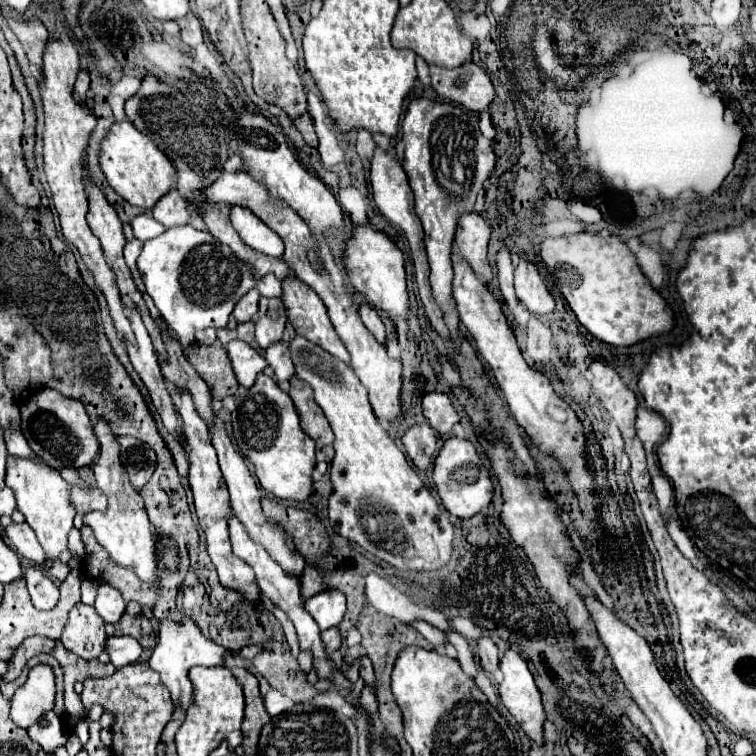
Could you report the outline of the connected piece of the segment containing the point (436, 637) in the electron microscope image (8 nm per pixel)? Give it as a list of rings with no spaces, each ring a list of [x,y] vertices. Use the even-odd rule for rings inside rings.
[[[423,620],[413,622],[413,626],[415,626],[435,648],[439,648],[439,650],[445,648],[445,644],[447,644],[447,634],[445,634],[443,630],[439,630],[439,628],[431,626],[429,622],[423,622]]]

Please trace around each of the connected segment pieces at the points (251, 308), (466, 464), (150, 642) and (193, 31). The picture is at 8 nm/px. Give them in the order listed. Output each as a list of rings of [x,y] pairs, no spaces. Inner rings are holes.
[[[253,288],[249,290],[235,306],[233,316],[237,322],[249,322],[257,314],[257,302],[259,302],[259,292]]]
[[[449,438],[445,440],[443,448],[439,450],[433,466],[433,484],[439,492],[441,504],[447,508],[451,516],[457,518],[471,518],[483,508],[491,504],[493,498],[493,482],[491,478],[477,478],[481,468],[479,454],[475,446],[469,440],[459,440],[459,438]]]
[[[129,602],[121,620],[115,624],[115,634],[117,636],[133,636],[135,640],[141,642],[143,648],[153,648],[155,646],[155,628],[151,620],[143,614],[141,606],[137,602]]]
[[[189,12],[185,18],[181,18],[179,22],[179,28],[181,28],[181,38],[187,46],[191,48],[197,48],[199,44],[203,44],[203,30],[201,30],[201,24],[197,22],[197,18]]]

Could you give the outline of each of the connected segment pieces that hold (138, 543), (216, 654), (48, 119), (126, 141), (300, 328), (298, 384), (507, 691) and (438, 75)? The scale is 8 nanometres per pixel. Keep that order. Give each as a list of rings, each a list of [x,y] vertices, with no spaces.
[[[97,418],[95,422],[95,436],[101,442],[99,456],[93,464],[93,474],[97,480],[97,488],[107,496],[107,510],[105,512],[91,512],[85,516],[85,524],[93,528],[99,544],[109,552],[111,560],[129,566],[143,582],[151,582],[157,578],[157,554],[155,554],[155,532],[147,518],[143,498],[131,486],[125,468],[119,460],[119,442],[111,432],[111,426],[105,418]]]
[[[169,618],[161,620],[159,626],[159,642],[153,650],[153,656],[149,660],[149,666],[159,672],[161,682],[169,688],[171,698],[177,706],[181,706],[183,710],[187,710],[191,706],[191,698],[193,698],[193,686],[189,680],[189,668],[197,666],[197,664],[215,664],[221,666],[223,658],[225,658],[227,650],[223,646],[217,646],[215,642],[207,640],[199,626],[193,622],[193,618],[183,618],[183,622],[171,622]]]
[[[65,36],[57,42],[49,42],[45,58],[43,58],[43,76],[39,78],[39,88],[41,88],[43,106],[45,106],[45,134],[43,134],[45,174],[47,174],[49,188],[53,192],[53,204],[57,208],[65,240],[79,250],[81,260],[85,262],[87,270],[93,274],[99,290],[103,292],[113,326],[117,330],[117,336],[121,340],[131,342],[133,330],[123,312],[119,288],[115,286],[115,276],[109,270],[109,266],[105,264],[99,238],[91,232],[91,228],[85,220],[87,210],[89,210],[89,200],[87,200],[83,180],[85,180],[85,172],[87,172],[87,146],[89,146],[91,132],[97,126],[97,118],[95,118],[95,114],[91,114],[91,110],[87,106],[77,104],[73,98],[73,84],[75,84],[77,72],[79,72],[79,54],[77,54],[75,44]]]
[[[127,120],[115,124],[105,136],[105,140],[101,142],[99,160],[111,188],[131,206],[151,210],[159,198],[175,188],[175,168],[171,166],[171,160],[151,142],[151,138],[141,134]]]
[[[295,276],[285,278],[281,286],[283,286],[283,304],[285,304],[285,308],[287,308],[287,318],[289,318],[291,326],[295,328],[295,332],[297,332],[299,336],[311,340],[313,344],[321,346],[323,350],[327,350],[327,352],[333,354],[335,358],[343,360],[345,364],[349,364],[349,352],[347,352],[347,348],[343,346],[343,342],[339,340],[339,336],[335,334],[333,324],[331,324],[331,320],[329,320],[329,316],[327,316],[327,308],[325,308],[325,304],[323,304],[323,300],[315,294],[315,290],[311,290],[305,282],[301,282],[301,280],[295,278]]]
[[[293,376],[289,396],[301,416],[301,428],[317,442],[317,446],[321,448],[321,446],[333,444],[333,438],[335,438],[333,430],[331,430],[323,410],[315,402],[315,398],[311,394],[311,386],[307,386],[303,380]]]
[[[507,650],[501,660],[503,682],[499,684],[501,702],[525,730],[525,734],[539,746],[543,744],[543,722],[545,710],[541,694],[533,682],[527,662],[513,650]]]
[[[465,62],[457,68],[429,66],[429,70],[433,90],[441,98],[461,104],[471,112],[485,110],[495,98],[491,78],[485,70],[481,70],[481,66],[473,62]]]

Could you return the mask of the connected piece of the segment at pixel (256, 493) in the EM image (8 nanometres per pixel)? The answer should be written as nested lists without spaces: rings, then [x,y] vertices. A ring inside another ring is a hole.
[[[215,424],[215,428],[211,430],[211,440],[213,440],[213,446],[215,446],[217,456],[219,456],[219,466],[221,466],[221,470],[223,470],[223,478],[225,478],[227,488],[229,488],[229,494],[231,494],[231,506],[233,506],[235,516],[239,518],[239,522],[243,522],[243,526],[245,526],[249,538],[255,540],[255,542],[259,542],[259,544],[271,554],[271,558],[273,558],[279,566],[283,566],[285,574],[293,574],[293,576],[301,582],[303,570],[305,570],[305,566],[307,566],[307,564],[305,564],[305,558],[299,556],[299,550],[297,550],[295,546],[291,546],[291,544],[285,540],[285,534],[265,518],[265,514],[263,514],[263,510],[261,510],[261,490],[257,488],[257,482],[255,482],[253,476],[249,474],[249,468],[247,468],[245,460],[235,452],[235,448],[233,448],[231,440],[227,438],[227,434],[225,434],[225,430],[223,430],[221,424]]]

